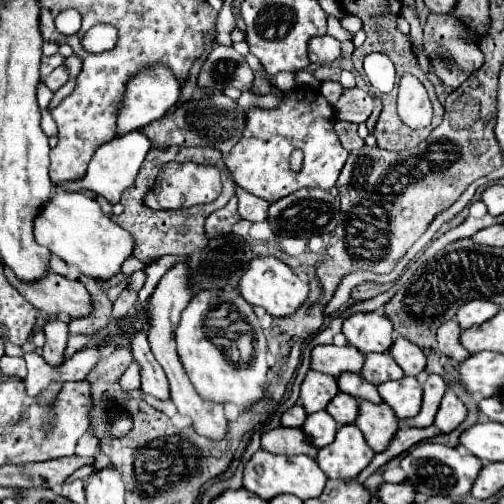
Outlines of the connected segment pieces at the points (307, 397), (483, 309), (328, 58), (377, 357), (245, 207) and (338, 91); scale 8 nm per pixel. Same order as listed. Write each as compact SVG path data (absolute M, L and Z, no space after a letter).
M309 371L303 385L301 385L301 405L307 413L323 411L329 401L339 393L337 379L319 371Z
M475 299L475 301L469 301L467 305L463 305L463 309L459 309L457 323L461 325L461 329L469 329L475 325L483 325L487 319L495 317L497 313L499 313L499 307L493 301Z
M323 35L323 37L313 37L309 45L309 57L315 65L329 65L341 55L341 43L335 37Z
M369 353L365 355L361 377L373 385L381 385L391 379L401 379L403 369L389 357L389 353Z
M239 187L235 189L237 197L239 197L239 213L243 219L247 221L267 221L267 211L269 211L269 203L267 201L259 201L259 197L251 197L249 193L243 193Z
M327 81L327 83L323 83L323 85L321 85L321 95L329 101L329 105L331 105L331 107L335 107L335 103L337 103L337 101L339 101L339 97L343 95L343 91L345 91L345 87L343 87L341 83Z

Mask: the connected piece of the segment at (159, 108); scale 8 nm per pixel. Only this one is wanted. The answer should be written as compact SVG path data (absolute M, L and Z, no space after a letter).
M155 63L155 65L145 65L141 67L125 85L125 95L123 101L119 105L119 115L117 115L117 131L115 137L123 137L131 131L143 129L145 125L157 121L159 117L163 117L179 99L179 81L173 73L171 67L163 65L163 63Z

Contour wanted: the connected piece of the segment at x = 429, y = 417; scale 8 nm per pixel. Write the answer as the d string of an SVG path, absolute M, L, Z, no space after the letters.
M429 375L427 381L423 383L423 407L413 421L399 421L399 425L409 425L409 427L429 427L437 415L439 403L447 391L447 383L443 381L441 375Z

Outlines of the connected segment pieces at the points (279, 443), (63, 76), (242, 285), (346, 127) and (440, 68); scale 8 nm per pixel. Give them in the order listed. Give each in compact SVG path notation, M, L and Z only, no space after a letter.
M277 427L273 431L267 431L261 437L261 447L275 455L301 455L303 453L313 459L317 457L315 445L307 441L307 435L301 429Z
M57 67L53 73L49 73L47 77L45 77L45 85L51 89L51 91L57 91L59 87L63 87L65 83L67 83L67 69L65 67Z
M253 257L251 265L239 281L239 291L249 305L263 307L273 317L293 315L309 295L309 287L293 273L293 269L275 257Z
M335 121L335 133L337 133L341 145L343 145L347 151L353 151L353 149L363 147L363 139L357 135L357 125L355 125L355 123Z
M431 13L423 33L425 33L425 51L431 59L431 67L447 87L459 89L469 79L469 75L483 65L483 53L479 45L471 39L469 29L457 17Z

